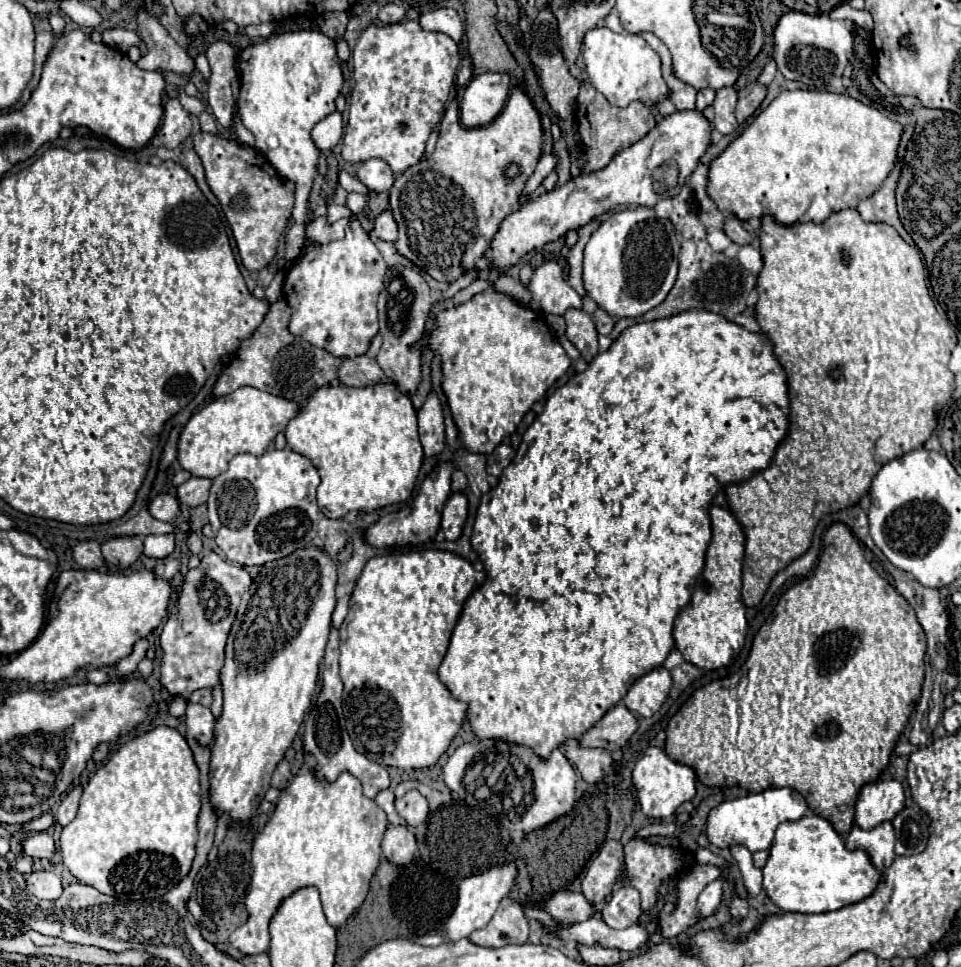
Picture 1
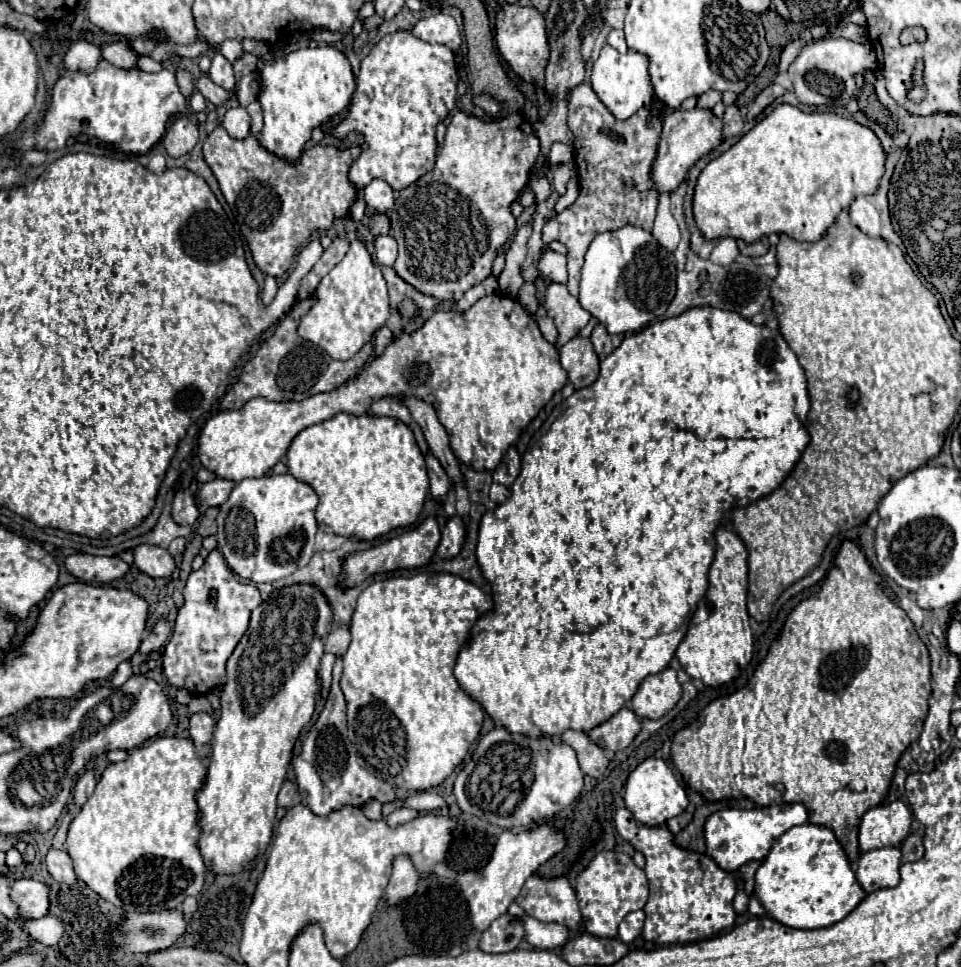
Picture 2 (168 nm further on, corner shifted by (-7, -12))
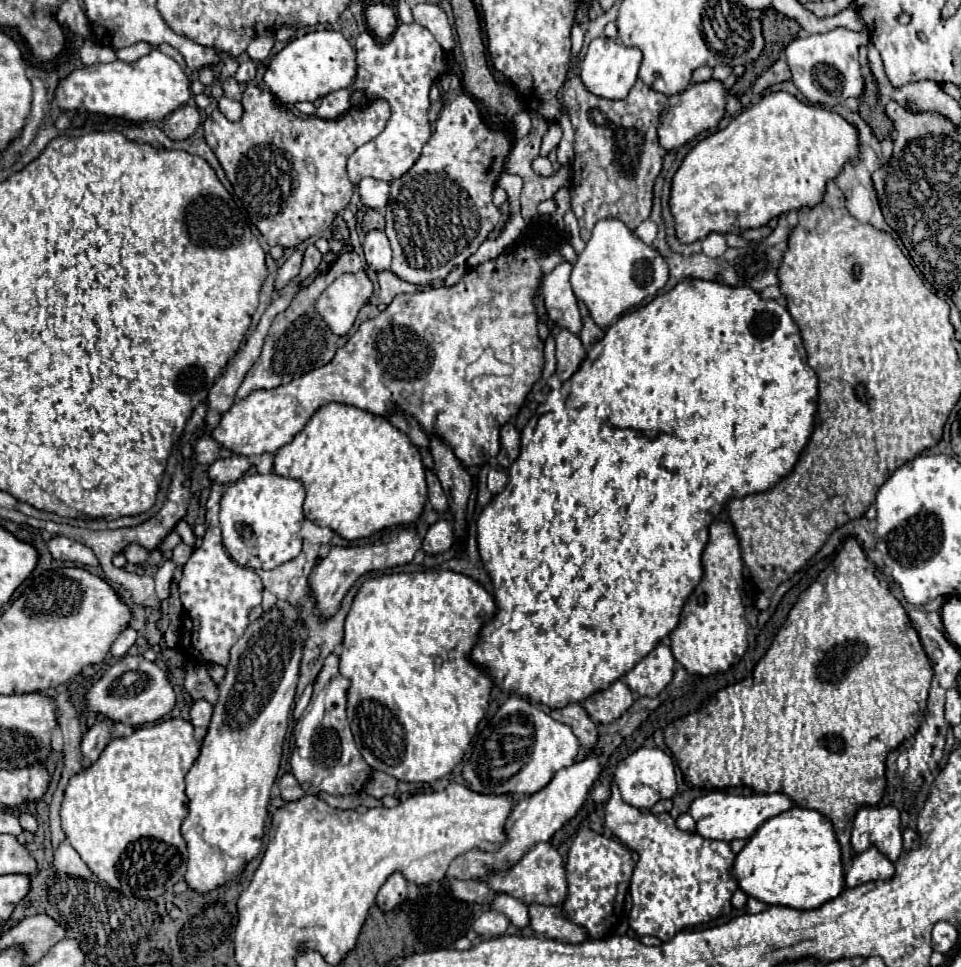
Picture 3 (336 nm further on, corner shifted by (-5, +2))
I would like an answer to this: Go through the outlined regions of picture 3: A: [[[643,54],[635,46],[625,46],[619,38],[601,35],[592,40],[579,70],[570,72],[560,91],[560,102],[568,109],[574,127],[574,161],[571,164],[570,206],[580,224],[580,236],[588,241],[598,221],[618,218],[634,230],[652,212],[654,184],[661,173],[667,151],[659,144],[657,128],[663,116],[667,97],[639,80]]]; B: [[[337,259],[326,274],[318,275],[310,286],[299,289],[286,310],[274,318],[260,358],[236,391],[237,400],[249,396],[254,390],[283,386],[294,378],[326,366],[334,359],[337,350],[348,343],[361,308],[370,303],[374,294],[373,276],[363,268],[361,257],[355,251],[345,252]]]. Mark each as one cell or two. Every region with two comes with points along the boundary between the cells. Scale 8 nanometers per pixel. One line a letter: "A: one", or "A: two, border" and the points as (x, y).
A: two, border (577, 71), (581, 81), (593, 93), (608, 99), (622, 99), (626, 97), (638, 78)
B: two, border (363, 268), (338, 275), (314, 303), (315, 311), (333, 333), (349, 335)

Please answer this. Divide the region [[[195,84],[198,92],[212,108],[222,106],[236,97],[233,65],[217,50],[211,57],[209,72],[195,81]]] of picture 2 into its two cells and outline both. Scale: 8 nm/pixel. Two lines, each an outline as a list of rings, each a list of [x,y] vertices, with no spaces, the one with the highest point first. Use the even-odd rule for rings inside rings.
[[[215,50],[211,57],[209,72],[206,75],[214,84],[225,88],[225,91],[236,90],[233,65],[220,54],[220,51]]]
[[[206,74],[202,75],[198,81],[195,81],[195,84],[198,92],[204,96],[204,99],[212,108],[215,106],[222,106],[222,104],[232,101],[234,96],[236,97],[236,90],[225,91],[225,88],[221,88],[221,86],[214,84]]]

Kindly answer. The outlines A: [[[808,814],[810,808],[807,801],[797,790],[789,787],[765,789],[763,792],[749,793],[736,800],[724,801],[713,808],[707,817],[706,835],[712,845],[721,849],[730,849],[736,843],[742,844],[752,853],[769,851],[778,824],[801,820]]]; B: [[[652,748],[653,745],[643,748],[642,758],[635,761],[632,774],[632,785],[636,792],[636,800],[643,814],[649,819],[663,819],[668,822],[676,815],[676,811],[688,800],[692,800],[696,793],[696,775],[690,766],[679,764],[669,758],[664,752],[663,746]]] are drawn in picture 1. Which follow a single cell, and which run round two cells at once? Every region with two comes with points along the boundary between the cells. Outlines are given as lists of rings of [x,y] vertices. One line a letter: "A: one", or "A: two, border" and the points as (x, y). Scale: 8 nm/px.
A: one
B: one

